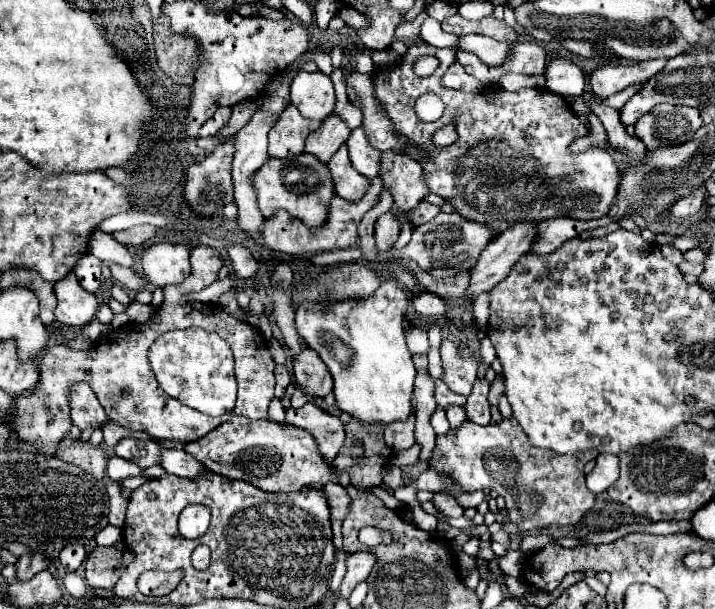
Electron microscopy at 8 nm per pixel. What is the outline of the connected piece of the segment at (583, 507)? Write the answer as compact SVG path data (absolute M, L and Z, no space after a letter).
M514 418L488 426L464 420L460 428L450 428L436 438L428 466L448 474L464 492L496 490L496 494L506 500L510 522L514 522L520 532L532 532L550 524L578 524L592 508L594 494L586 488L584 464L596 456L596 450L554 454L552 450L536 448Z

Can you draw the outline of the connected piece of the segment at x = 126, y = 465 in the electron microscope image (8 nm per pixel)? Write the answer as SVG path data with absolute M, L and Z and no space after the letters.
M112 456L108 460L108 468L106 468L110 480L114 482L122 482L126 478L132 478L132 476L142 476L142 468L130 460L124 460L124 458L118 458L118 456Z

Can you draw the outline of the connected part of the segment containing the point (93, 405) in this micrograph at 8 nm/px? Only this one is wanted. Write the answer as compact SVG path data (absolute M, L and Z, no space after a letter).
M84 384L74 386L70 406L72 406L72 422L80 430L104 428L106 424L104 408L100 406L98 398L90 394L90 386L84 386Z

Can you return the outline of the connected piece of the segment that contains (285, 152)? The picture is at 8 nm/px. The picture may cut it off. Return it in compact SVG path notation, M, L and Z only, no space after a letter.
M290 106L290 112L282 114L278 124L272 128L272 138L268 146L268 154L272 158L290 158L304 152L306 136L318 130L322 122L306 120L298 114L296 106Z

